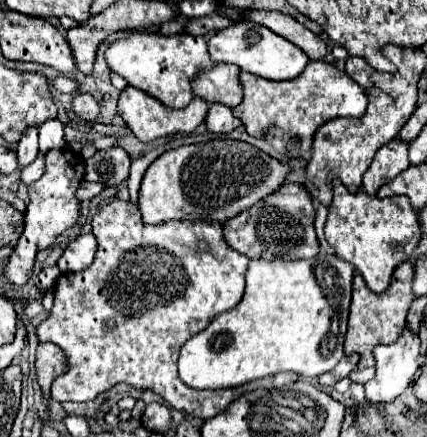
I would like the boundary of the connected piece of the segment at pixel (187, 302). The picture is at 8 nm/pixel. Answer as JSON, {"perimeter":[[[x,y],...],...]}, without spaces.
{"perimeter":[[[115,199],[93,217],[91,225],[97,239],[95,261],[85,271],[65,273],[59,277],[53,309],[49,317],[37,325],[39,341],[57,343],[69,361],[69,371],[53,381],[51,399],[91,401],[117,383],[129,383],[135,389],[151,389],[153,393],[159,393],[177,411],[199,419],[211,419],[247,391],[255,391],[259,387],[283,387],[299,379],[297,373],[279,373],[237,389],[217,390],[191,389],[179,379],[177,357],[181,345],[195,333],[203,331],[219,313],[233,309],[243,297],[249,259],[225,243],[219,221],[169,221],[161,225],[145,225],[137,203]]]}

